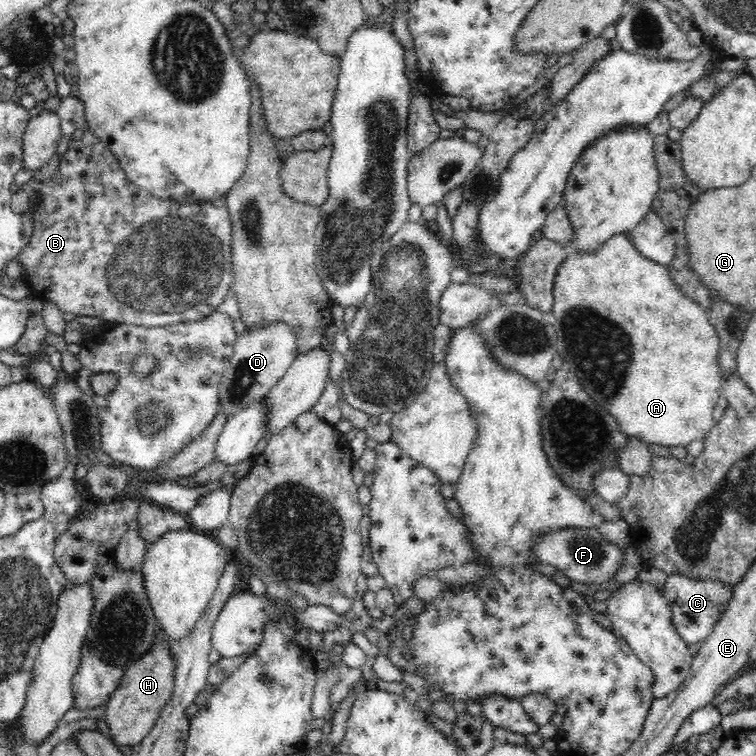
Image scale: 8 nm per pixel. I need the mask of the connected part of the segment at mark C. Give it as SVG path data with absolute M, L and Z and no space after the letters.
M670 574L662 590L673 614L673 623L684 642L702 644L713 631L733 595L733 588L719 580L692 580L683 574Z

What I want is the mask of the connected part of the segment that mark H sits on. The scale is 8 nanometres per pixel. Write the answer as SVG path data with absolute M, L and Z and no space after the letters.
M160 625L160 634L154 640L154 646L126 670L118 689L110 696L106 705L105 721L110 728L110 740L116 745L134 747L141 744L153 730L164 706L172 698L176 667L169 642Z

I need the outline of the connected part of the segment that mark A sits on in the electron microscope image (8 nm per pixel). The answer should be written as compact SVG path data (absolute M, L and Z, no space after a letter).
M622 232L613 236L605 243L605 246L598 251L588 253L568 254L566 260L560 264L556 278L554 278L554 306L553 314L556 322L553 327L557 334L557 354L559 354L566 367L577 374L586 392L604 410L607 410L618 422L621 431L629 438L640 438L646 444L660 444L660 446L688 446L690 442L706 439L714 426L712 412L718 398L722 396L722 374L718 365L718 354L720 354L720 339L716 336L714 326L708 320L706 310L698 306L684 296L678 285L672 280L667 267L658 265L653 260L642 257L638 249L632 245L630 236Z

